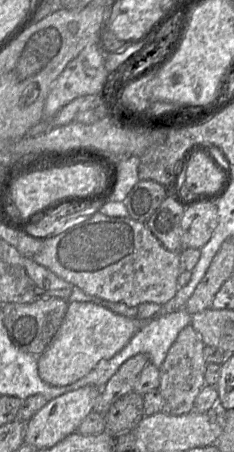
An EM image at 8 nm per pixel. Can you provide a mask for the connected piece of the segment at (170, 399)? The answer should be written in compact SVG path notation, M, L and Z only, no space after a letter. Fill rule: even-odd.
M188 325L181 330L176 341L170 347L167 356L159 367L160 391L164 399L164 412L170 415L183 415L194 410L194 402L205 384L205 370L207 362L204 359L206 345L199 334Z

